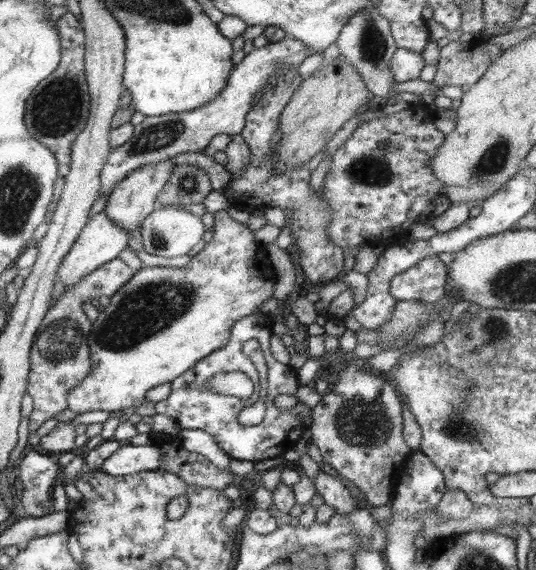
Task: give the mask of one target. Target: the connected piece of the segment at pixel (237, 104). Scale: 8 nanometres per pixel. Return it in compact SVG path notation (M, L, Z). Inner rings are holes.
M287 35L280 41L268 43L262 48L254 48L246 54L240 63L232 68L226 85L215 95L216 99L210 101L210 105L188 111L188 113L145 116L142 123L135 126L134 135L124 145L111 148L101 171L99 197L112 191L115 185L126 177L126 174L132 173L132 170L170 160L181 153L203 152L212 137L216 135L239 134L245 126L245 117L252 109L254 99L260 97L263 87L268 82L273 82L277 71L285 67L296 68L309 55L311 51L304 42Z

